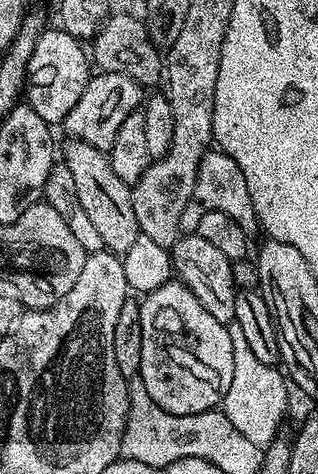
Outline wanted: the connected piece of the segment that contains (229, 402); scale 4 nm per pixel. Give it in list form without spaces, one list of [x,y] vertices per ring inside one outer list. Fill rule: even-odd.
[[[233,323],[228,326],[230,343],[234,347],[234,379],[230,379],[230,391],[226,391],[222,402],[222,411],[250,439],[250,443],[267,447],[277,440],[280,424],[284,421],[284,412],[288,409],[288,393],[284,390],[286,377],[279,368],[262,363],[254,356],[254,351],[246,347],[240,339],[240,329]]]

